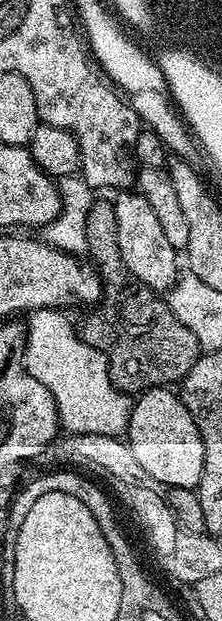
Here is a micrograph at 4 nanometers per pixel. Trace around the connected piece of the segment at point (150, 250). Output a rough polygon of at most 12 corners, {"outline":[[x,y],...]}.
{"outline":[[134,189],[114,197],[124,265],[148,289],[180,274],[152,205]]}

